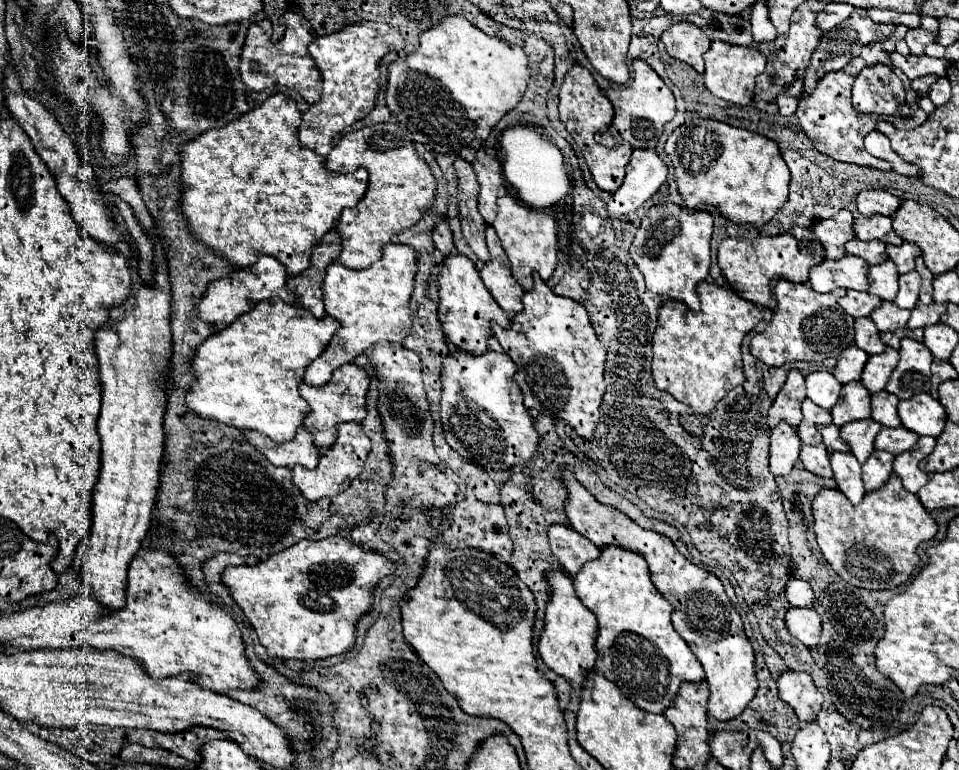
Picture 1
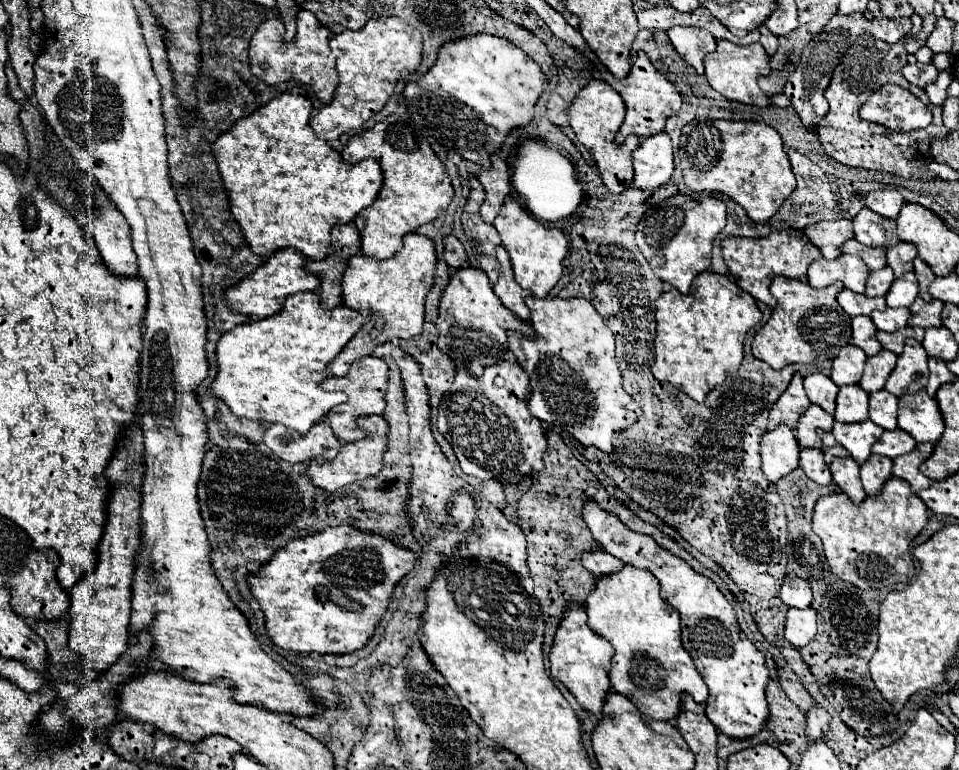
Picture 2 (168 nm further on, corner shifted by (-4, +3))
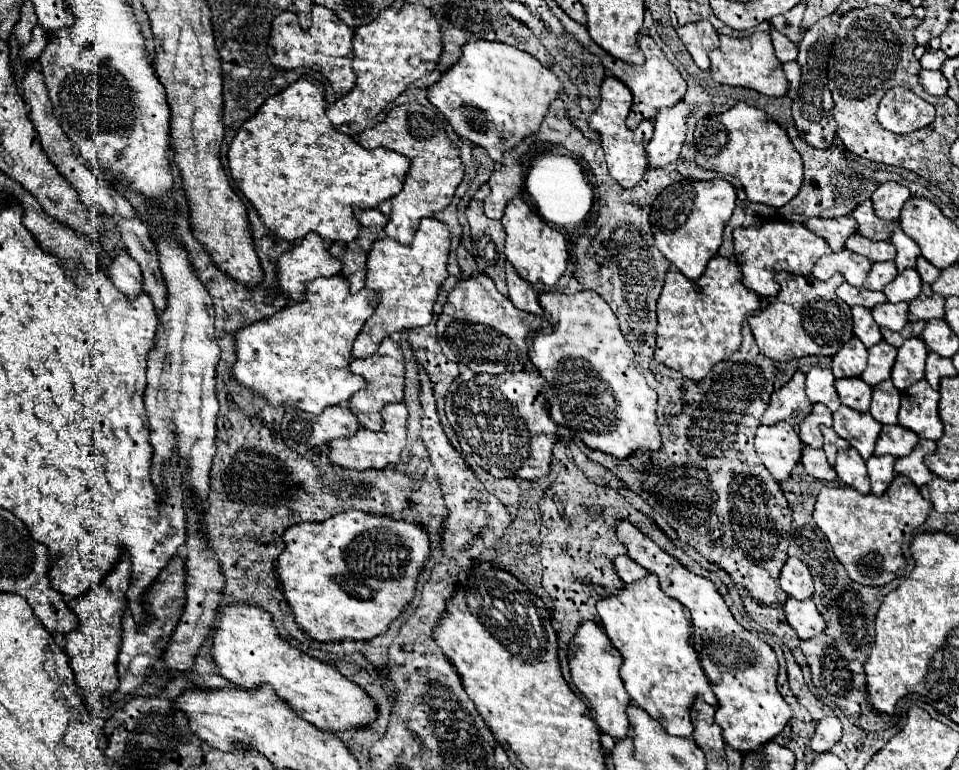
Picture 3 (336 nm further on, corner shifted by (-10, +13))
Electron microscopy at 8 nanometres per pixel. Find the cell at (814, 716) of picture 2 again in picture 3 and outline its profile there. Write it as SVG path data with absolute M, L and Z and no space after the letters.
M830 714L830 716L824 716L818 726L816 726L816 732L814 736L810 738L810 748L814 752L826 752L834 746L834 742L838 742L838 738L842 736L842 726L840 726L840 720Z

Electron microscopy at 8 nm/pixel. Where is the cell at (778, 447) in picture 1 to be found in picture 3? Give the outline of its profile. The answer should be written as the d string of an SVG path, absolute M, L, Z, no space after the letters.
M788 422L758 426L756 430L756 452L778 482L790 476L792 468L800 462L802 448L800 436Z

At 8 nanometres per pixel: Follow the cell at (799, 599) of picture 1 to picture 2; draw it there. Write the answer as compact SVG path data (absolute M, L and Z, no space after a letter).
M786 574L782 588L780 588L780 598L786 606L794 608L808 608L812 602L812 590L806 580L802 580L796 574Z

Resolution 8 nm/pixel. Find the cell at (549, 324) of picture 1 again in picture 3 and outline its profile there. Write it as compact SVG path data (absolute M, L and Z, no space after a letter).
M542 292L540 306L546 312L546 318L552 324L552 332L538 336L528 336L528 356L536 370L546 378L552 388L550 398L550 416L556 424L576 430L582 442L590 448L602 450L616 458L626 458L636 450L654 452L660 448L660 432L656 426L656 392L646 384L644 376L634 366L634 352L624 340L618 318L610 310L608 302L596 292Z

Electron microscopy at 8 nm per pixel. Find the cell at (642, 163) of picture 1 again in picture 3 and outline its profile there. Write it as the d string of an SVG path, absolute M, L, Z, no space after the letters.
M678 102L670 108L662 108L654 120L654 136L646 144L646 158L650 168L662 168L678 160L678 154L686 140L686 116L692 108Z

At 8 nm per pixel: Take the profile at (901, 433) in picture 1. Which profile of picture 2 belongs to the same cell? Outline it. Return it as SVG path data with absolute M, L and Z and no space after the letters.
M896 428L896 430L886 430L880 436L880 440L872 446L872 452L880 456L896 458L896 456L912 452L914 446L916 446L916 440L912 440L912 436L908 436L904 430Z

